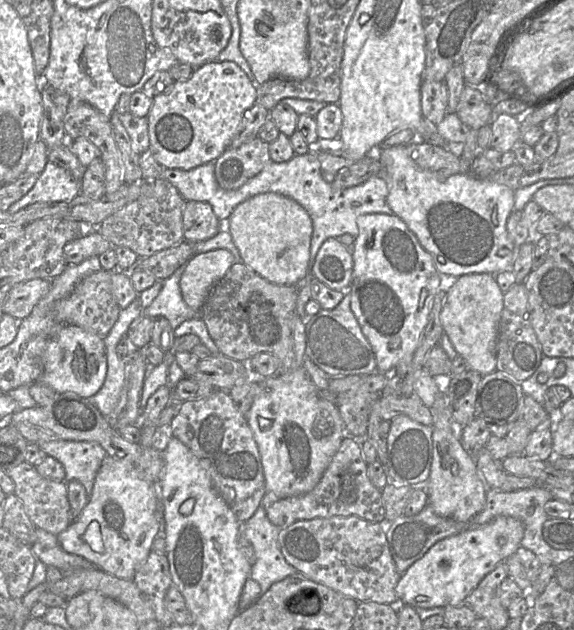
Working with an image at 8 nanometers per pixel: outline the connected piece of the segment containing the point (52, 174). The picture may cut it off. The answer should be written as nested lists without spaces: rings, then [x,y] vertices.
[[[51,161],[46,162],[36,178],[32,188],[9,207],[9,213],[15,213],[37,202],[71,201],[81,193],[80,182],[67,170]]]

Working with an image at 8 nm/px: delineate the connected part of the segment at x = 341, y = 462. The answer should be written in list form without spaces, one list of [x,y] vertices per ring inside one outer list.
[[[345,437],[321,480],[312,491],[281,499],[266,493],[261,505],[264,506],[270,522],[280,528],[286,528],[299,520],[333,516],[357,516],[371,523],[381,523],[386,518],[382,490],[371,483],[367,469],[368,464],[363,459],[359,443],[352,437]]]

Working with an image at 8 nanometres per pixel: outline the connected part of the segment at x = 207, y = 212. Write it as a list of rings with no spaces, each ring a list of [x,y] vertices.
[[[185,201],[182,212],[183,238],[189,242],[209,239],[217,234],[221,221],[204,201]]]

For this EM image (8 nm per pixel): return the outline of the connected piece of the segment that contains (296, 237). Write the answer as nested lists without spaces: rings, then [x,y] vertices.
[[[275,192],[257,194],[237,205],[224,223],[241,261],[269,282],[296,285],[310,274],[312,222],[294,199]]]

